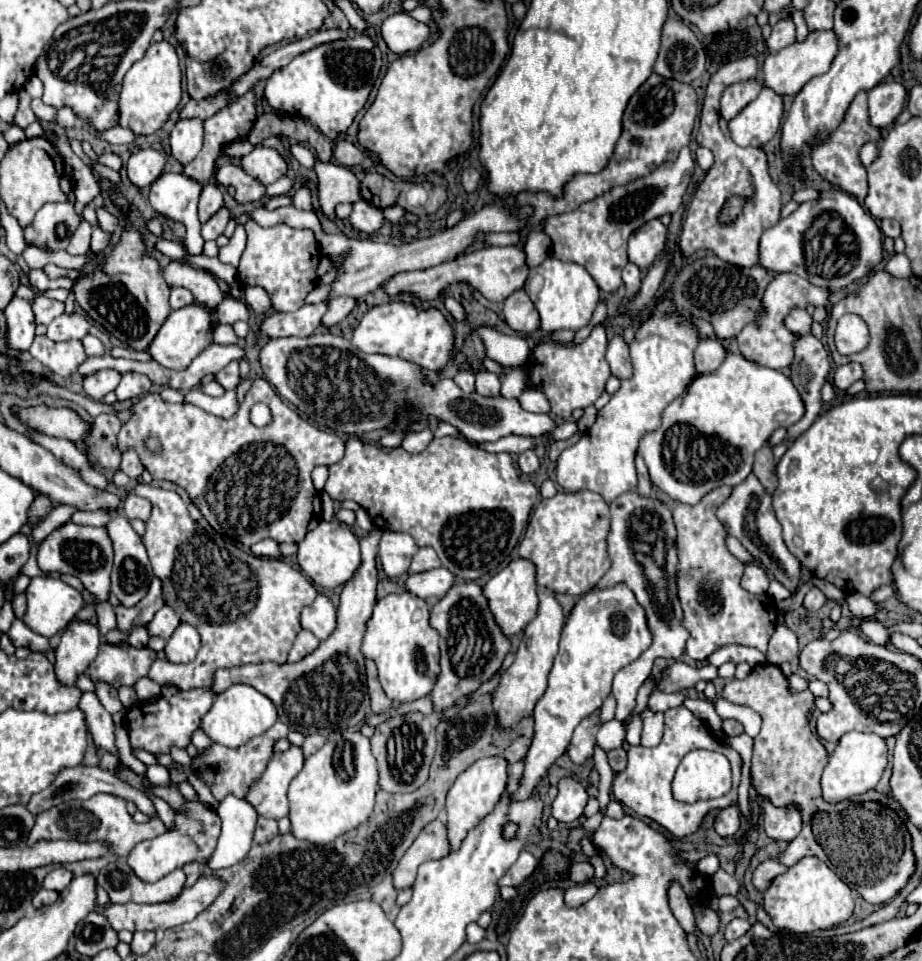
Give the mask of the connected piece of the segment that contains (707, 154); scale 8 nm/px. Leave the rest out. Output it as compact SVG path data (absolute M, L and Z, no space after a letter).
M698 146L698 150L696 150L696 162L698 162L698 166L700 166L702 170L710 170L710 166L712 166L712 162L714 162L712 152L710 152L708 148Z

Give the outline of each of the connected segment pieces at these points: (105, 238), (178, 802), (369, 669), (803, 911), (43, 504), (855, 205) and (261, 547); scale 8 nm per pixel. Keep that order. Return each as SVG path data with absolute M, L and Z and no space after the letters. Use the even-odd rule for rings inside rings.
M99 226L93 228L90 249L93 252L104 251L110 244L111 237L104 232Z
M152 784L152 792L154 792L156 796L160 796L160 798L164 798L164 800L172 806L172 810L180 810L182 804L184 804L184 798L182 798L182 794L178 792L176 786L160 788L160 786L154 786L154 784Z
M366 660L366 676L368 676L368 694L372 700L372 712L382 714L392 706L392 700L384 694L380 682L378 682L378 670L376 670L376 662Z
M804 856L790 866L784 874L778 874L770 888L764 892L764 910L780 930L814 932L826 930L846 922L854 910L854 894L846 882L842 882L824 862L816 856Z
M38 496L36 500L34 500L34 504L30 506L30 526L36 526L40 520L44 520L46 516L48 516L48 512L52 510L52 506L50 506L50 500L46 498L46 496Z
M832 188L764 230L758 250L760 266L766 270L794 272L814 286L840 290L862 280L882 260L882 230L856 196Z
M260 540L252 546L254 556L266 556L266 558L278 558L280 556L280 544L276 540Z

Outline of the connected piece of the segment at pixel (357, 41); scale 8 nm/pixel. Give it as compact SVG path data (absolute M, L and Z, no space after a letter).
M358 34L346 40L334 40L314 46L308 52L298 54L288 66L276 70L264 88L268 106L276 112L308 118L324 136L336 140L338 134L346 132L354 116L368 102L374 80L382 66L378 46L366 36Z

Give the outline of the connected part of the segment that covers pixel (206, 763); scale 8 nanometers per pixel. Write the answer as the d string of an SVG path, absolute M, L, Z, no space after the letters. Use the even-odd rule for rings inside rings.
M276 722L266 734L252 738L248 744L240 746L240 748L226 748L220 744L212 744L212 748L208 752L200 752L200 760L192 762L196 774L210 786L214 798L218 802L222 802L228 794L236 794L238 798L244 798L248 786L252 782L256 782L260 778L260 774L264 772L268 758L272 754L272 744L278 738L284 738L288 734L288 726L284 726L284 722Z

